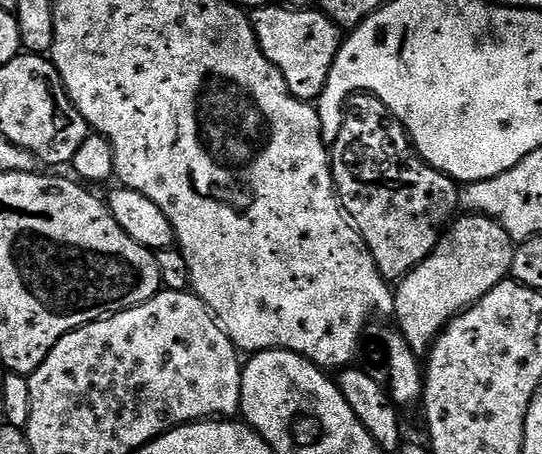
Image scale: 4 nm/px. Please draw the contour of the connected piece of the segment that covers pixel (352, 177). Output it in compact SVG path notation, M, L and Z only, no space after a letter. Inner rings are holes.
M374 97L360 99L363 99L360 103L352 102L346 108L340 122L339 135L330 148L331 172L343 210L361 233L377 269L384 279L398 281L404 279L418 263L425 261L425 257L429 257L429 253L439 243L445 228L460 210L460 184L423 160L407 130L403 128L403 122L381 100Z

